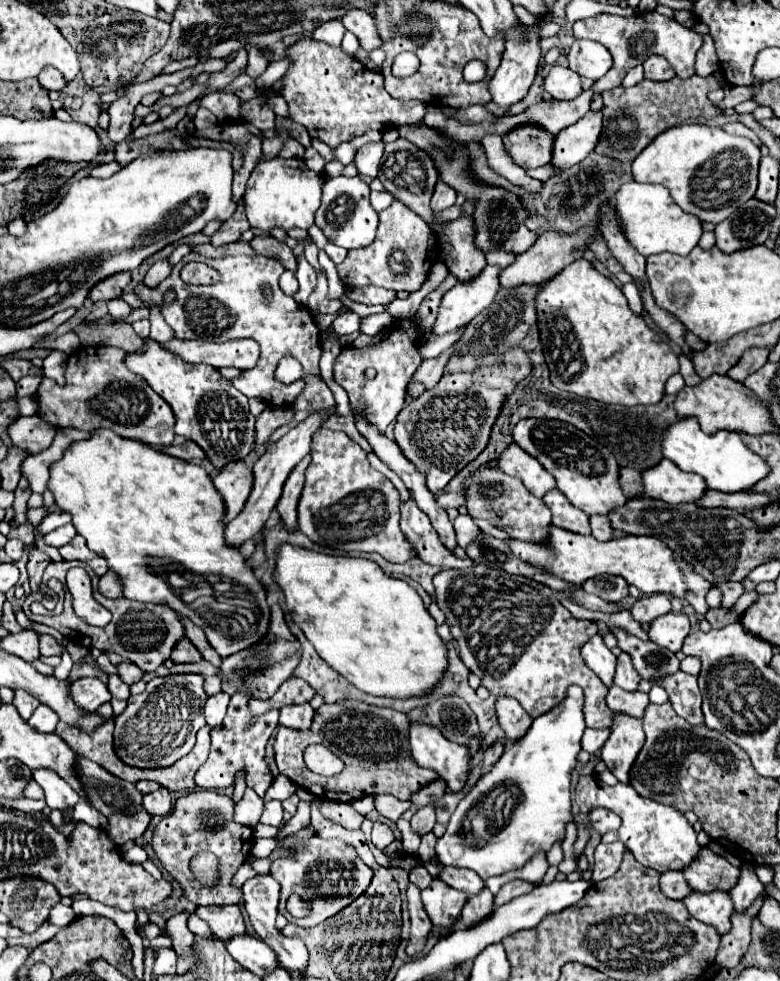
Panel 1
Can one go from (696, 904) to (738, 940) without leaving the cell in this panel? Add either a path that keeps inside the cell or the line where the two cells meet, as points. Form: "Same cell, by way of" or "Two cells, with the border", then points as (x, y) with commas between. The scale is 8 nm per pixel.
Two cells, with the border (721, 936), (729, 934), (729, 931), (731, 931), (732, 916), (734, 912)

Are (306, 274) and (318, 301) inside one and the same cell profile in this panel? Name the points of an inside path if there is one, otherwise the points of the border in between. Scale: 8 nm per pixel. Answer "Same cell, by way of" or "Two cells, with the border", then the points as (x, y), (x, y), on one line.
Two cells, with the border (306, 306), (309, 295), (311, 295), (311, 293), (315, 290), (315, 287), (317, 286), (319, 273)

